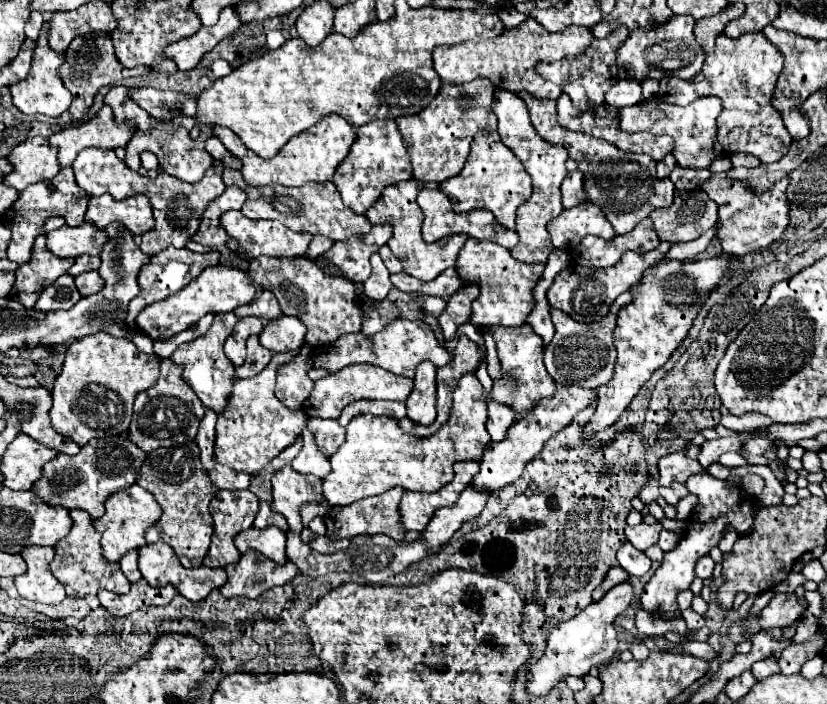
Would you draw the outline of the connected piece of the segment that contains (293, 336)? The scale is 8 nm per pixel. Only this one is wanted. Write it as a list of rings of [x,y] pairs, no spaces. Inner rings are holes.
[[[280,315],[264,327],[264,331],[260,333],[260,343],[274,353],[300,349],[304,343],[304,333],[304,323],[300,323],[296,317]]]

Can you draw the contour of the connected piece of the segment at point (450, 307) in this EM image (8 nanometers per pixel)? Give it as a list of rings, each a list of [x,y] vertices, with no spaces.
[[[464,285],[462,289],[458,289],[450,299],[448,305],[444,309],[444,313],[438,317],[442,329],[444,329],[444,339],[452,341],[454,333],[458,329],[460,323],[468,321],[468,313],[470,313],[470,305],[476,299],[476,285]]]

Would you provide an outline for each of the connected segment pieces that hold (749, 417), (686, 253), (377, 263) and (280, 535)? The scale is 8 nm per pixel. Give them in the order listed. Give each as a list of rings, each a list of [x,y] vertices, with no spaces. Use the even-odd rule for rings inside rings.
[[[750,411],[744,415],[724,415],[720,423],[728,429],[734,429],[734,431],[754,431],[754,429],[774,425],[774,421],[768,415],[756,413],[756,411]]]
[[[718,221],[712,229],[708,229],[706,233],[702,233],[696,241],[674,243],[674,245],[670,247],[670,251],[664,255],[664,259],[666,259],[666,261],[674,261],[674,259],[678,259],[678,261],[686,261],[686,259],[696,257],[696,255],[702,253],[702,251],[708,247],[708,243],[716,237],[716,231],[718,231],[718,229],[720,229],[720,221]]]
[[[376,253],[370,257],[370,263],[372,263],[372,275],[364,281],[364,293],[372,297],[374,301],[382,301],[388,295],[388,291],[392,289],[390,273]]]
[[[250,527],[234,537],[234,545],[240,553],[254,549],[276,563],[284,563],[286,559],[286,533],[278,527],[266,527],[260,531]]]

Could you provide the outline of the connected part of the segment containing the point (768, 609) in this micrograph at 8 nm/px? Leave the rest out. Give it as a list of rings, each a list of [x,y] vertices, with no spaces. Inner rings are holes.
[[[776,593],[772,601],[762,609],[758,617],[760,629],[788,627],[800,619],[806,609],[806,599],[798,599],[794,593]]]

